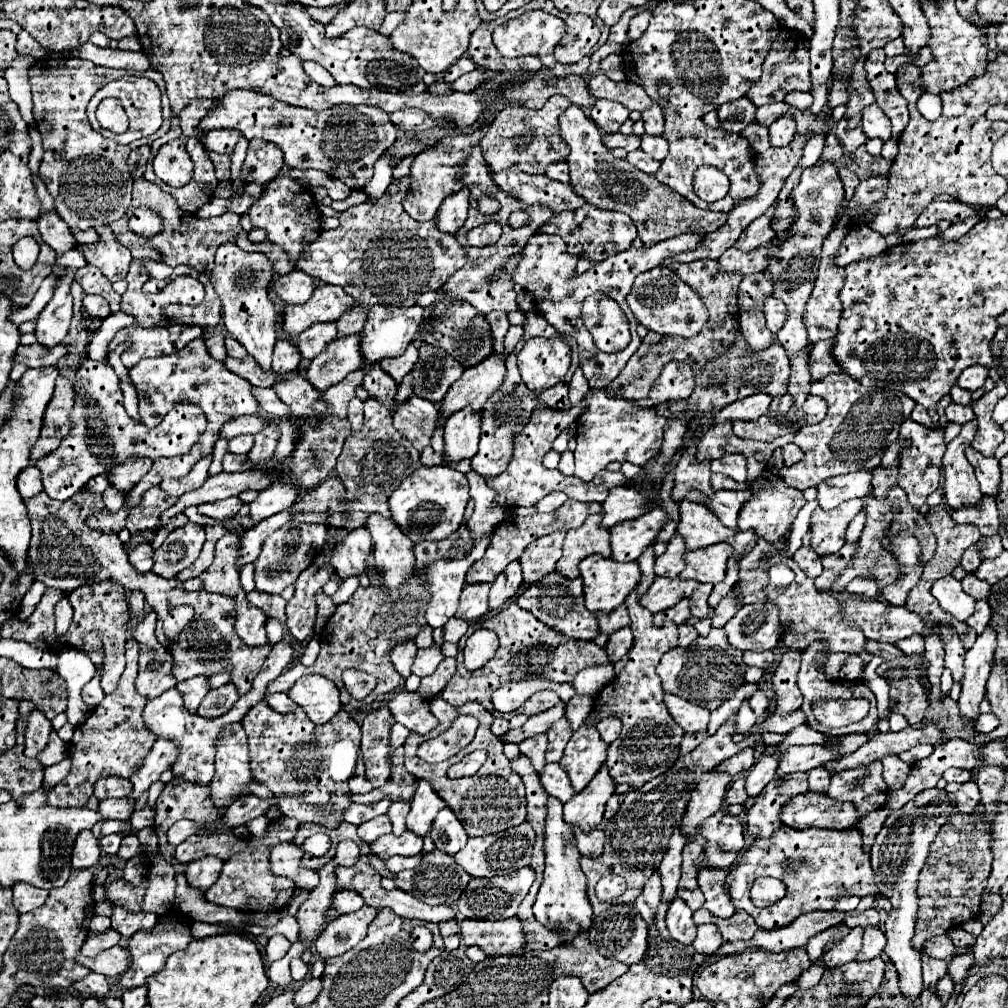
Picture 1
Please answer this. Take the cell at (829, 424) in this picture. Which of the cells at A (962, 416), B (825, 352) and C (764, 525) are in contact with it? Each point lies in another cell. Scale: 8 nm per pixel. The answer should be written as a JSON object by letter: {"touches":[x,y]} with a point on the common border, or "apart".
{"A":"apart","B":{"touches":[826,375]},"C":{"touches":[791,486]}}

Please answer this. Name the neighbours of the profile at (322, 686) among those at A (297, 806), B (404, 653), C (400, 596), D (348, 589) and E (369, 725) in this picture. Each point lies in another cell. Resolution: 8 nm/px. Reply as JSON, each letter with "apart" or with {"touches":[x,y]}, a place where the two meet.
{"A":{"touches":[313,720]},"B":"apart","C":{"touches":[325,677]},"D":"apart","E":"apart"}

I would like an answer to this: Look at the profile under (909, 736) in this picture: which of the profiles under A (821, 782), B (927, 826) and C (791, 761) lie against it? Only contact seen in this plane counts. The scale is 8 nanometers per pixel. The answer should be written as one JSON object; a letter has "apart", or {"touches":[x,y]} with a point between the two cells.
{"A":{"touches":[826,770]},"B":"apart","C":{"touches":[828,761]}}

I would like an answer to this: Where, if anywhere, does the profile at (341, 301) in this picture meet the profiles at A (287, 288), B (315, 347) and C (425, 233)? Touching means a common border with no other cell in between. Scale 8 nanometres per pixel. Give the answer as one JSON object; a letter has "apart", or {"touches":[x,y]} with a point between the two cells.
{"A":{"touches":[307,300]},"B":{"touches":[314,323]},"C":{"touches":[344,292]}}

